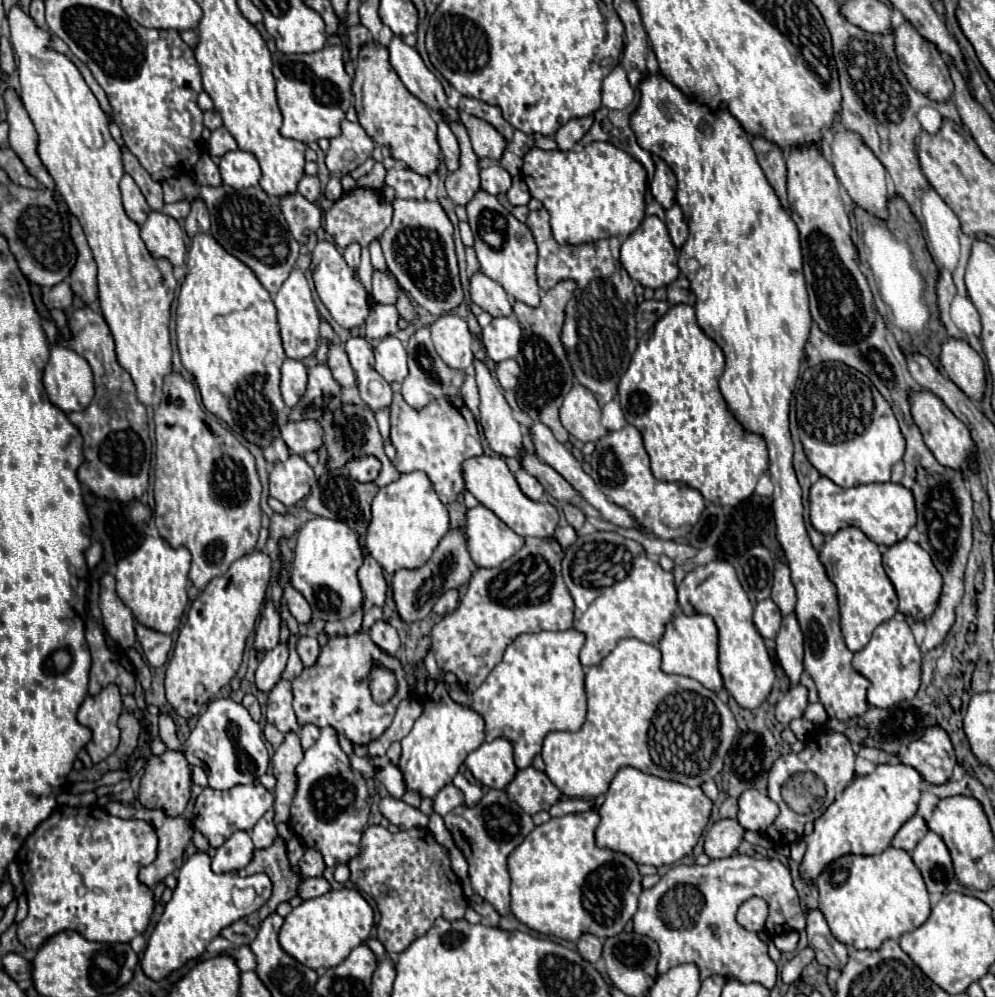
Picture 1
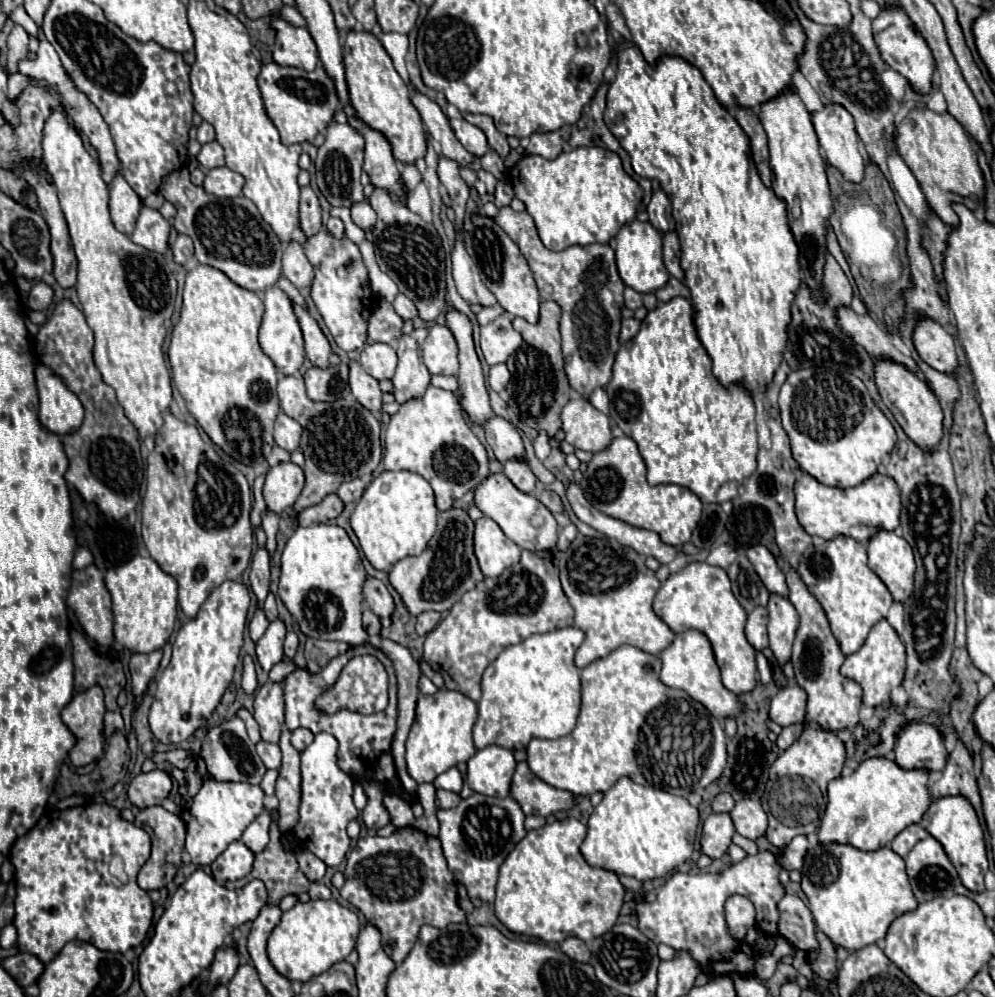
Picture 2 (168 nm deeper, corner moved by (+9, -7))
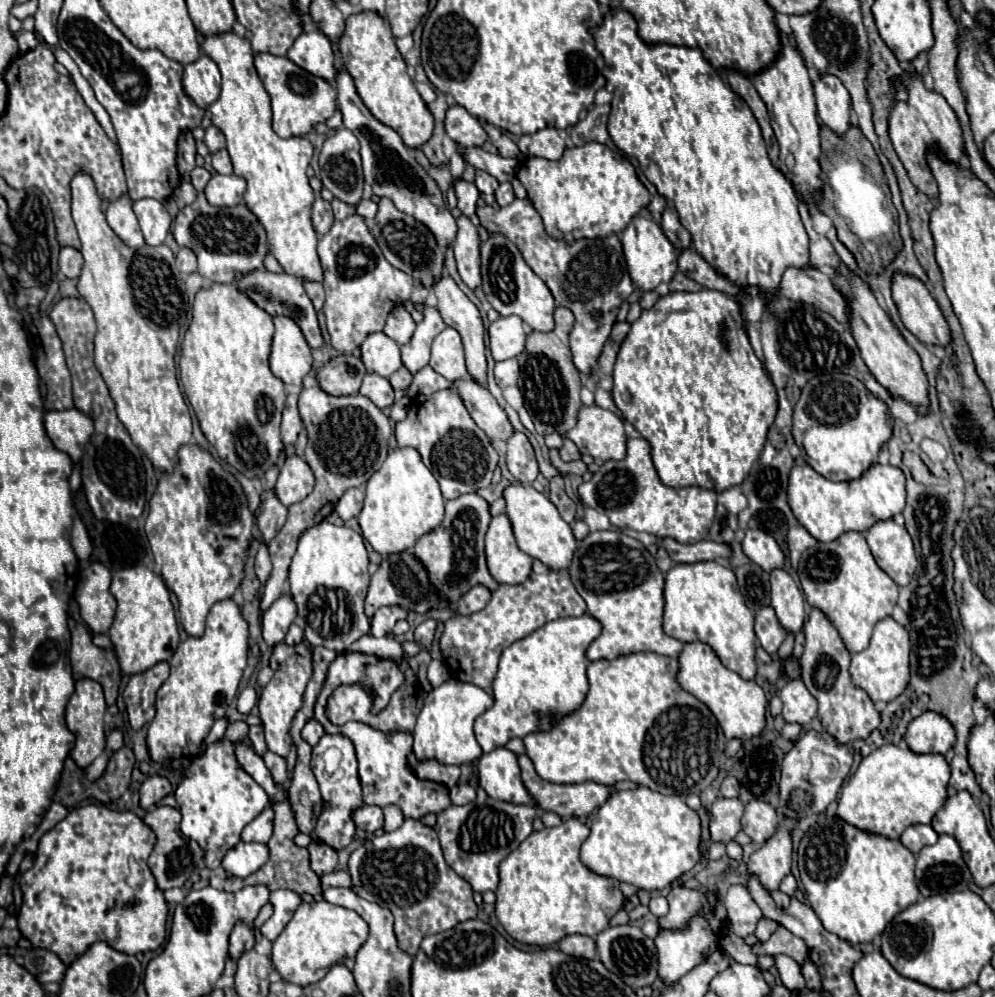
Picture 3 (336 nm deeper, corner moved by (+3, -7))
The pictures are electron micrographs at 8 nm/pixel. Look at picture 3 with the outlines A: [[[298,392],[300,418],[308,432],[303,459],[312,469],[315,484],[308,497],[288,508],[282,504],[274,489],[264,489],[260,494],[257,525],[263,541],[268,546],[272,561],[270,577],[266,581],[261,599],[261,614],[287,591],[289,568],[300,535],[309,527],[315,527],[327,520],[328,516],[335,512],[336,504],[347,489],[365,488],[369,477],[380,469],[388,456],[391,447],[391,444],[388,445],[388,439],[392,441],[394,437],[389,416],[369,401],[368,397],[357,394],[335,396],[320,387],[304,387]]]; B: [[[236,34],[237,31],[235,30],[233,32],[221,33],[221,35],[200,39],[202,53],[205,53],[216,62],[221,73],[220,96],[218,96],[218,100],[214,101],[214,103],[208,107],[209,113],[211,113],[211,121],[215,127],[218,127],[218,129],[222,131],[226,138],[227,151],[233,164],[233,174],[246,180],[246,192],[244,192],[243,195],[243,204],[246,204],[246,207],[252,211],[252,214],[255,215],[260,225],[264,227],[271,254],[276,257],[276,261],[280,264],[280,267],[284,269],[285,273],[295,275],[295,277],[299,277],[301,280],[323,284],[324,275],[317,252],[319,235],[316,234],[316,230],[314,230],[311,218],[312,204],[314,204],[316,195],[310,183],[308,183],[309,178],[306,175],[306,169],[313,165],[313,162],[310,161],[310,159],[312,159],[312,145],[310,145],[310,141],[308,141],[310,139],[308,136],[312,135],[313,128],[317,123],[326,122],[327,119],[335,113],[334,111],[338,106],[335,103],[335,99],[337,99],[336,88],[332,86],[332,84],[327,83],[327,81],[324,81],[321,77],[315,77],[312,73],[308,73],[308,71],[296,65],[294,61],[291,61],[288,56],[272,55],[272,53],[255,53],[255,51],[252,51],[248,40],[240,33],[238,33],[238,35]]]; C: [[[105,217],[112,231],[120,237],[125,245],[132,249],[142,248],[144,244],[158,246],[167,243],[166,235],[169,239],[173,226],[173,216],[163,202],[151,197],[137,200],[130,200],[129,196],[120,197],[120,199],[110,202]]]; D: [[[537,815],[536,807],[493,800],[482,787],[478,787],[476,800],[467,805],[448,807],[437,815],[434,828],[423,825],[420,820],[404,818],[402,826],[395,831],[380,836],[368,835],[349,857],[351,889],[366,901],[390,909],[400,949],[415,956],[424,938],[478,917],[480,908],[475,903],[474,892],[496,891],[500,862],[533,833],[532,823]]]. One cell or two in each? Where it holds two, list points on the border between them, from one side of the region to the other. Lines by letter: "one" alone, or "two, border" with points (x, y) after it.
A: two, border (287, 508), (286, 518), (282, 526), (267, 543)
B: two, border (255, 53), (253, 65), (269, 95), (271, 128), (282, 137), (307, 136)
C: two, border (133, 200), (131, 208), (146, 243)
D: two, border (434, 828), (443, 859), (474, 891)

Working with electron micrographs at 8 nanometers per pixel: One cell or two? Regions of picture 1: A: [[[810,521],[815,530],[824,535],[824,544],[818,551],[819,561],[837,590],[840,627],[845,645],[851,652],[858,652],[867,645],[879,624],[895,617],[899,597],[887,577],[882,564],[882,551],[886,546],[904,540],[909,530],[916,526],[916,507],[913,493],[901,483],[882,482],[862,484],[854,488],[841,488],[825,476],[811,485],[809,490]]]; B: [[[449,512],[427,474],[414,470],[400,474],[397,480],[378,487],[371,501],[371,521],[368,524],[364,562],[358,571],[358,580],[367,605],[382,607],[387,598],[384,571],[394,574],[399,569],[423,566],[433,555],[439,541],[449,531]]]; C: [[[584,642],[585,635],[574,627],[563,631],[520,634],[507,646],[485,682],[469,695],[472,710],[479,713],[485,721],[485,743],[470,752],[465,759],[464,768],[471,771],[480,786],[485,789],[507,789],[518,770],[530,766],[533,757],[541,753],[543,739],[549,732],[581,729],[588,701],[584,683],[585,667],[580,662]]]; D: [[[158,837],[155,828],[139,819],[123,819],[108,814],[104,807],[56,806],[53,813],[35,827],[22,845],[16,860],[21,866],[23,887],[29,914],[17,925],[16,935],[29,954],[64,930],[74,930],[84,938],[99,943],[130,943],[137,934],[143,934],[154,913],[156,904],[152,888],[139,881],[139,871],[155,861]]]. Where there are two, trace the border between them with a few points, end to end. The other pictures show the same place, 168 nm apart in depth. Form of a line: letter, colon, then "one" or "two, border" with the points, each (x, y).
A: two, border (825, 536), (837, 532), (843, 527), (852, 525), (859, 528), (882, 548)
B: two, border (365, 552), (374, 559), (383, 571)
C: two, border (485, 742), (491, 741), (495, 737), (504, 737), (512, 745), (514, 764), (518, 769)
D: one

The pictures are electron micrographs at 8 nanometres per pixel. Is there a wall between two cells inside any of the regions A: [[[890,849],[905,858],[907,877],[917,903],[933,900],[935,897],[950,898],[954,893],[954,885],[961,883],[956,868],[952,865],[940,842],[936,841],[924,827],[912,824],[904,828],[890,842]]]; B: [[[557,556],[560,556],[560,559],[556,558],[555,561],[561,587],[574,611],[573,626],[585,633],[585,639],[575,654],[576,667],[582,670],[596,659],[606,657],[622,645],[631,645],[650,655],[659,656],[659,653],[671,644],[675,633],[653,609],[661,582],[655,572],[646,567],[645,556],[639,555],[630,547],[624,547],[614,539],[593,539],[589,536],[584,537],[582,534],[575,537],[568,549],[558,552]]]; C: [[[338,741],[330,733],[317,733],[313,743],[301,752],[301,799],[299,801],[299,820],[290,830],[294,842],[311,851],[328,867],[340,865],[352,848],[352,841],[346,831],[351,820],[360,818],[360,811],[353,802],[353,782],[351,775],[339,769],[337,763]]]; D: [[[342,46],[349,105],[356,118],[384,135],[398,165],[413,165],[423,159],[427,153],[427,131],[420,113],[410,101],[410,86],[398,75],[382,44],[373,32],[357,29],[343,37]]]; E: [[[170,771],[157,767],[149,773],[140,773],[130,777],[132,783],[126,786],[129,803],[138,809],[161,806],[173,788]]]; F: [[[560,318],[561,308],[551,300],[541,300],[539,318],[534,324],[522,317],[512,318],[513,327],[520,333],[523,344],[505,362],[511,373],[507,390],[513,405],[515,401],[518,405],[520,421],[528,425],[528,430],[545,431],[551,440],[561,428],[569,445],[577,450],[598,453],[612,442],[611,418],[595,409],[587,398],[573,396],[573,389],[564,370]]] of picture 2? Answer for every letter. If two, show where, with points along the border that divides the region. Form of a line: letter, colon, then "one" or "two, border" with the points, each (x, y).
A: two, border (929, 834), (921, 838), (907, 853), (906, 857)
B: one
C: one
D: one
E: one
F: two, border (573, 396), (562, 407), (559, 414), (561, 427)

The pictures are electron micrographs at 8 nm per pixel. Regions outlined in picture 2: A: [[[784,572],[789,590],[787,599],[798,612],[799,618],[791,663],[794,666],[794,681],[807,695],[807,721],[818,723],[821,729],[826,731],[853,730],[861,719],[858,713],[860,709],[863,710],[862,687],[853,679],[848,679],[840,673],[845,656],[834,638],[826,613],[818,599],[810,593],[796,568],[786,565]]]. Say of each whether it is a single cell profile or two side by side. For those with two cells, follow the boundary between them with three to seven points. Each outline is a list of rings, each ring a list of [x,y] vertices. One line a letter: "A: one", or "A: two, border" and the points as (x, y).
A: one

